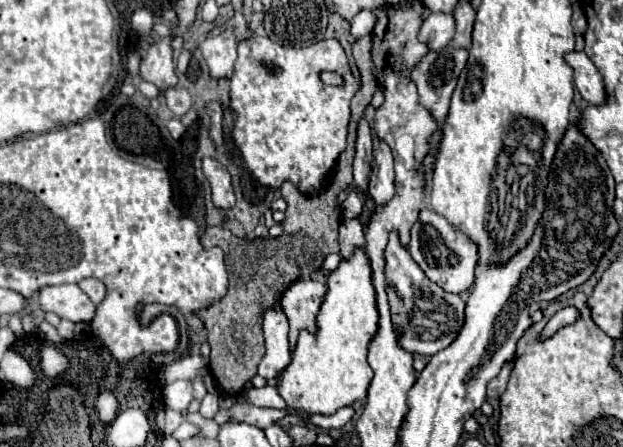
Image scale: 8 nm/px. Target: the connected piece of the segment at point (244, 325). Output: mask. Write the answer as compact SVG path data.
M371 34L363 36L361 40L353 42L353 58L357 62L357 68L361 72L361 88L351 100L351 124L349 124L349 136L347 136L347 148L339 158L335 176L331 186L313 198L305 198L299 194L299 190L285 182L281 190L281 198L287 202L285 220L283 220L283 234L279 238L271 240L247 240L237 238L231 230L225 226L213 226L207 228L201 236L201 244L205 248L219 246L225 252L225 266L229 274L229 292L223 300L211 304L207 310L201 310L199 316L205 322L207 330L207 342L211 344L211 374L217 382L217 386L229 394L237 396L243 392L245 386L249 386L251 378L257 374L257 366L265 354L263 346L263 330L261 320L263 314L269 308L275 308L279 304L281 294L299 278L307 278L309 274L317 272L325 260L327 254L339 252L339 222L341 222L341 210L337 204L339 192L347 190L353 184L353 158L355 158L355 138L357 138L357 124L365 112L365 108L371 102L371 96L377 88L377 78L373 76L373 60L371 60L373 40Z

